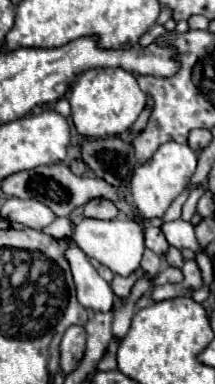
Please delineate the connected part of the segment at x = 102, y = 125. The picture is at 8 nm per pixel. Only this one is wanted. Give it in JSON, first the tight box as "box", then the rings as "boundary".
{"box":[68,69,146,137],"boundary":[[[88,69],[84,71],[68,93],[72,107],[72,121],[84,137],[106,137],[128,131],[146,105],[146,93],[138,87],[132,73],[124,69]]]}

